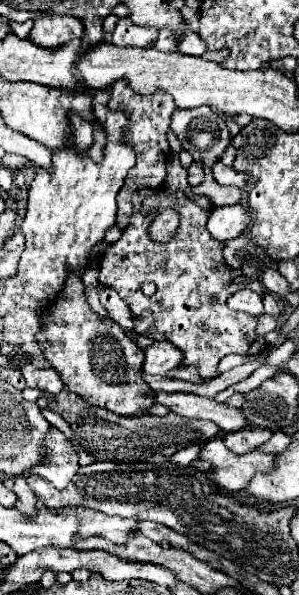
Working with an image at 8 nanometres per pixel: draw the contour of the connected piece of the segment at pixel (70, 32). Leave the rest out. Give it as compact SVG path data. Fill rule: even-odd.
M41 16L29 34L29 40L41 48L59 48L73 38L83 36L81 20L73 16Z

